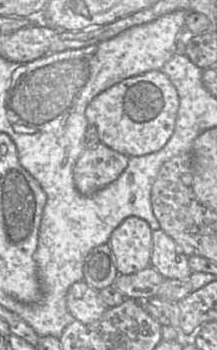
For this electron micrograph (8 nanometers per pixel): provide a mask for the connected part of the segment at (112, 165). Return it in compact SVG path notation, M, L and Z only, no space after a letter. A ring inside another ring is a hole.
M101 142L93 148L86 148L73 167L78 192L91 196L102 190L122 174L129 158Z

